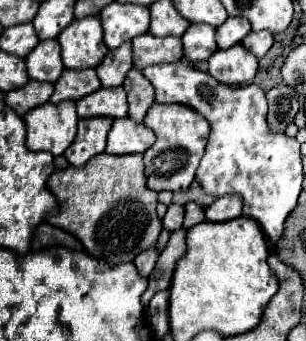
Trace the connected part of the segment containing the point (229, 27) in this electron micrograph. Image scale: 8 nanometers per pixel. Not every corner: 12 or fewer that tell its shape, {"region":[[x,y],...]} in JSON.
{"region":[[246,18],[216,28],[218,48],[240,44],[252,28]]}

